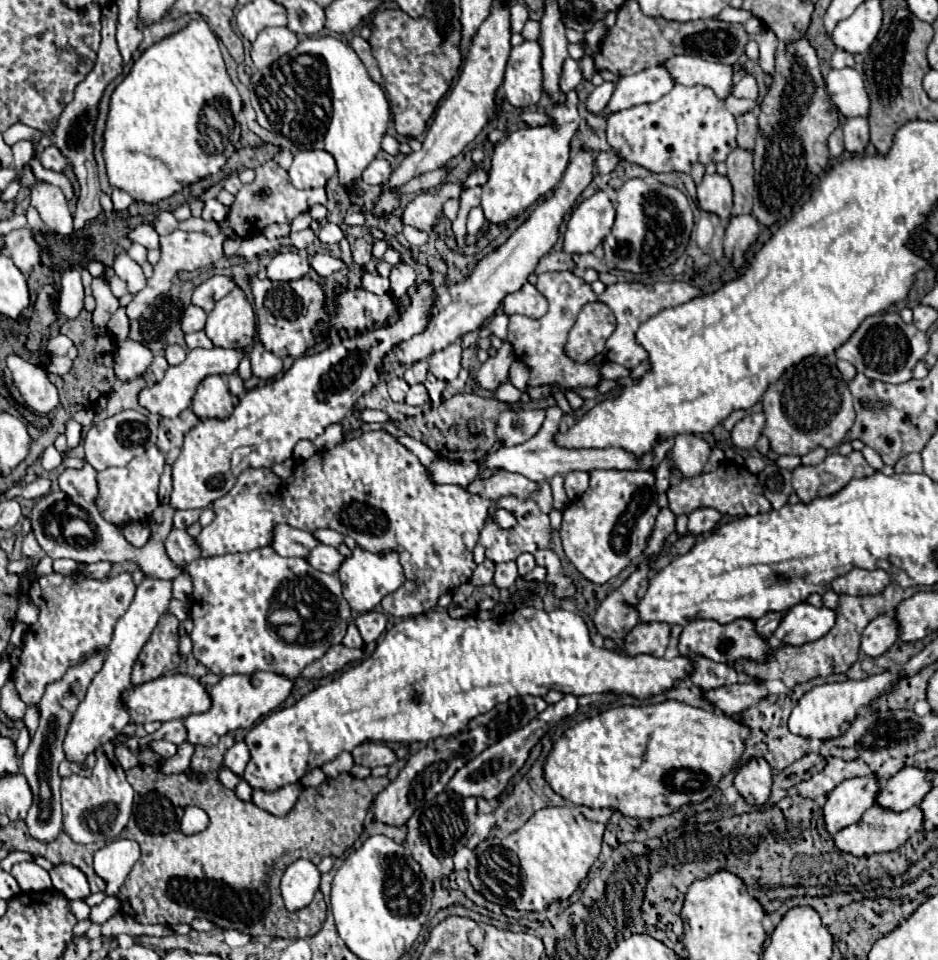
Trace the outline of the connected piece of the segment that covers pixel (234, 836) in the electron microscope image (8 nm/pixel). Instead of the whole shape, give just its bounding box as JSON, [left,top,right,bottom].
[117,735,389,939]

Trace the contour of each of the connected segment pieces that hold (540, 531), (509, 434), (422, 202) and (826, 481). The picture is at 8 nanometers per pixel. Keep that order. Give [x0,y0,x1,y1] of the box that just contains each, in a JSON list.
[[479,495,551,563],[495,409,545,445],[403,182,461,231],[793,451,875,503]]

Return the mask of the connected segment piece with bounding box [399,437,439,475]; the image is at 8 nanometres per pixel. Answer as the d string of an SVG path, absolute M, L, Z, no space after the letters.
M401 437L399 441L419 457L419 461L427 467L427 475L431 475L431 473L429 473L429 465L431 465L433 461L437 461L437 459L439 459L439 455L437 455L435 451L431 451L425 443L421 443L421 441L413 439L413 437Z

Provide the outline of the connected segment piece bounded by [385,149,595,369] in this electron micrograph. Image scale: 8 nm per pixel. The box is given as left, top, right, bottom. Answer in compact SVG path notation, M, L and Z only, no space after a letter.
M587 149L573 151L571 161L563 173L563 179L549 195L549 199L541 201L535 207L535 211L529 215L529 219L499 249L495 249L485 259L481 259L475 271L465 281L449 285L439 293L427 329L415 335L413 339L401 343L399 347L395 347L385 359L385 369L391 369L395 363L415 363L415 361L427 359L431 353L445 349L465 333L479 329L495 313L495 309L501 305L507 293L515 293L521 289L521 285L527 283L527 277L535 271L539 259L557 243L563 217L573 209L573 205L577 203L577 197L591 183L593 173L595 173L595 161L591 151Z

